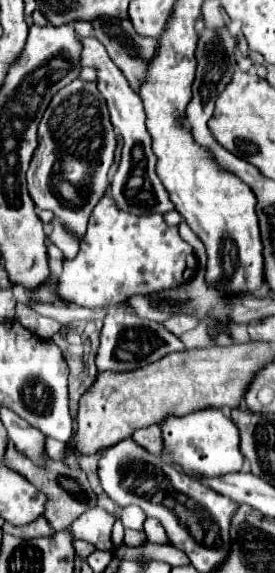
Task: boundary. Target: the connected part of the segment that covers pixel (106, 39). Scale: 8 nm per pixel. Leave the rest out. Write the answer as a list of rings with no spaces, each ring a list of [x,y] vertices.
[[[99,16],[93,22],[93,34],[107,48],[109,58],[129,80],[131,88],[139,90],[139,78],[147,68],[147,60],[155,54],[157,40],[139,36],[129,20]]]

